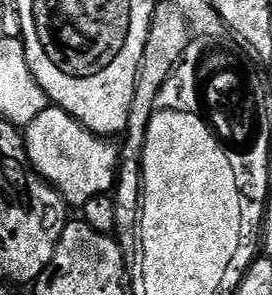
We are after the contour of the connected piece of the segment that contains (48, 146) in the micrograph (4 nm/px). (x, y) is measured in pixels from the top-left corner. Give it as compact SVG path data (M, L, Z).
M56 106L44 108L35 117L35 122L24 125L23 135L25 153L29 159L28 167L41 179L47 181L65 199L70 209L81 210L91 198L112 193L117 182L117 166L121 162L121 154L116 143L96 136L75 118L71 118L71 114L67 114L62 108Z

